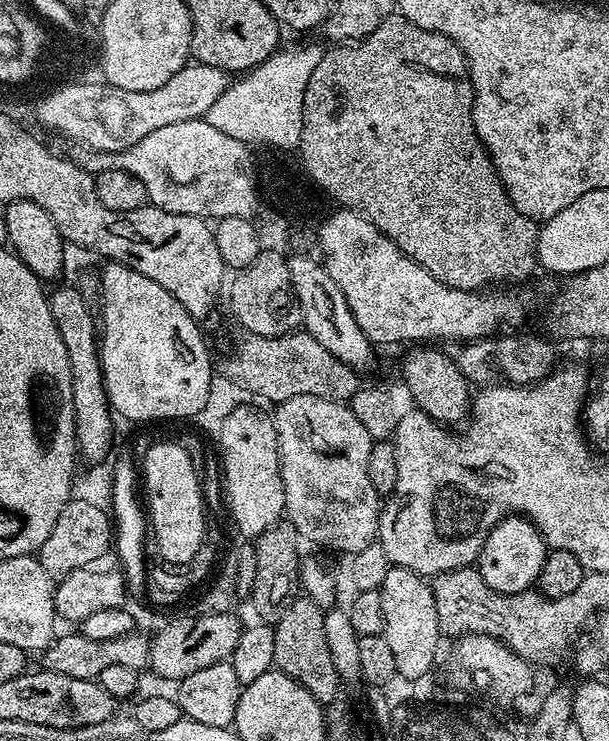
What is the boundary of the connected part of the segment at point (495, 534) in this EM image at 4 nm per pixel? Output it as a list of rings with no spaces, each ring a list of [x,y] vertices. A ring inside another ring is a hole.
[[[509,514],[496,523],[494,530],[490,530],[480,551],[478,567],[490,590],[498,590],[502,594],[527,592],[539,581],[549,551],[544,536],[527,516]]]

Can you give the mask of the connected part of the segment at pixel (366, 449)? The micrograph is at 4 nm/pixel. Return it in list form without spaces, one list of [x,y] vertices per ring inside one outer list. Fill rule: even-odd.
[[[310,394],[286,398],[275,405],[274,419],[278,434],[287,523],[293,524],[298,535],[307,543],[309,540],[320,548],[329,548],[335,554],[348,550],[364,550],[366,546],[370,546],[380,531],[382,498],[370,483],[368,463],[374,441],[370,434],[366,434],[366,426],[362,426],[362,422],[354,418],[347,403]]]

